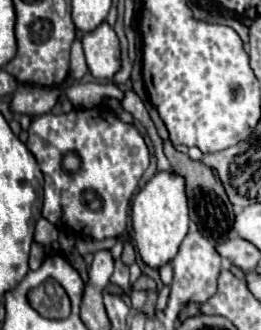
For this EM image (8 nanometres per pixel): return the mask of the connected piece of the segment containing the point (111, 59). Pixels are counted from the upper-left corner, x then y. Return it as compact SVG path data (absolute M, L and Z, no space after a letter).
M107 22L83 36L83 50L89 72L97 80L113 80L115 74L121 70L119 38Z

